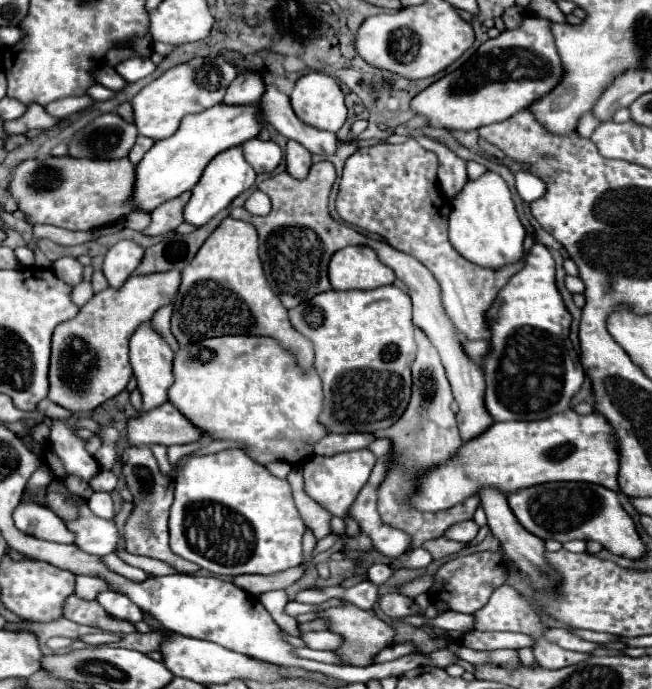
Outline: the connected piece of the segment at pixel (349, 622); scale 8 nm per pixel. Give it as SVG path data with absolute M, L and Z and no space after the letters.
M344 601L344 603L338 605L338 607L328 607L328 609L324 609L324 611L320 611L320 613L299 615L296 617L296 620L298 623L306 623L306 621L322 619L322 617L326 617L326 621L328 621L328 631L338 633L338 635L342 637L342 645L344 645L344 647L338 647L338 651L334 651L334 653L342 659L344 665L352 665L352 667L368 667L368 665L372 665L372 663L374 663L374 657L376 657L382 649L390 647L392 641L394 641L394 635L396 635L394 629L392 629L392 625L386 623L386 621L382 621L382 619L376 615L374 609L364 611L364 609L360 609L360 607L356 607L356 605L348 603L348 601Z

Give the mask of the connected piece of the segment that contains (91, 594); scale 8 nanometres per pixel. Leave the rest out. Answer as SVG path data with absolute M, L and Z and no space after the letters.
M76 575L76 585L82 587L82 589L76 589L76 595L80 599L96 599L96 595L100 595L102 591L112 589L108 583L104 583L102 577L96 577L96 575Z

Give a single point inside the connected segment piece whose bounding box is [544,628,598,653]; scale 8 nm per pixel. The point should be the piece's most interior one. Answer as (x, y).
(559, 636)

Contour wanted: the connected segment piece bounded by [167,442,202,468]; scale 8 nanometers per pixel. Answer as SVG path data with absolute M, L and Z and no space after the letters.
M193 442L185 445L173 445L167 448L168 460L175 468L177 462L185 455L188 455L202 447L201 442Z

